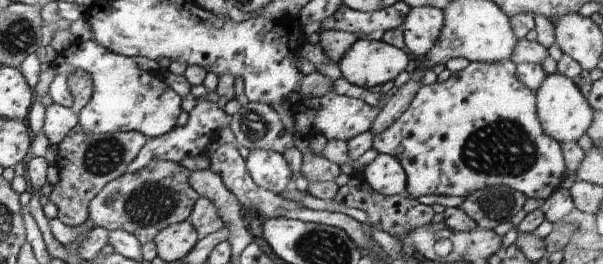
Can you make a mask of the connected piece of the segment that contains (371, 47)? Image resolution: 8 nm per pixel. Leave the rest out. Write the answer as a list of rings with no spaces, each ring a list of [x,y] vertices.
[[[378,37],[358,38],[342,55],[338,65],[342,77],[348,82],[373,90],[404,71],[408,66],[408,56],[402,49]]]

